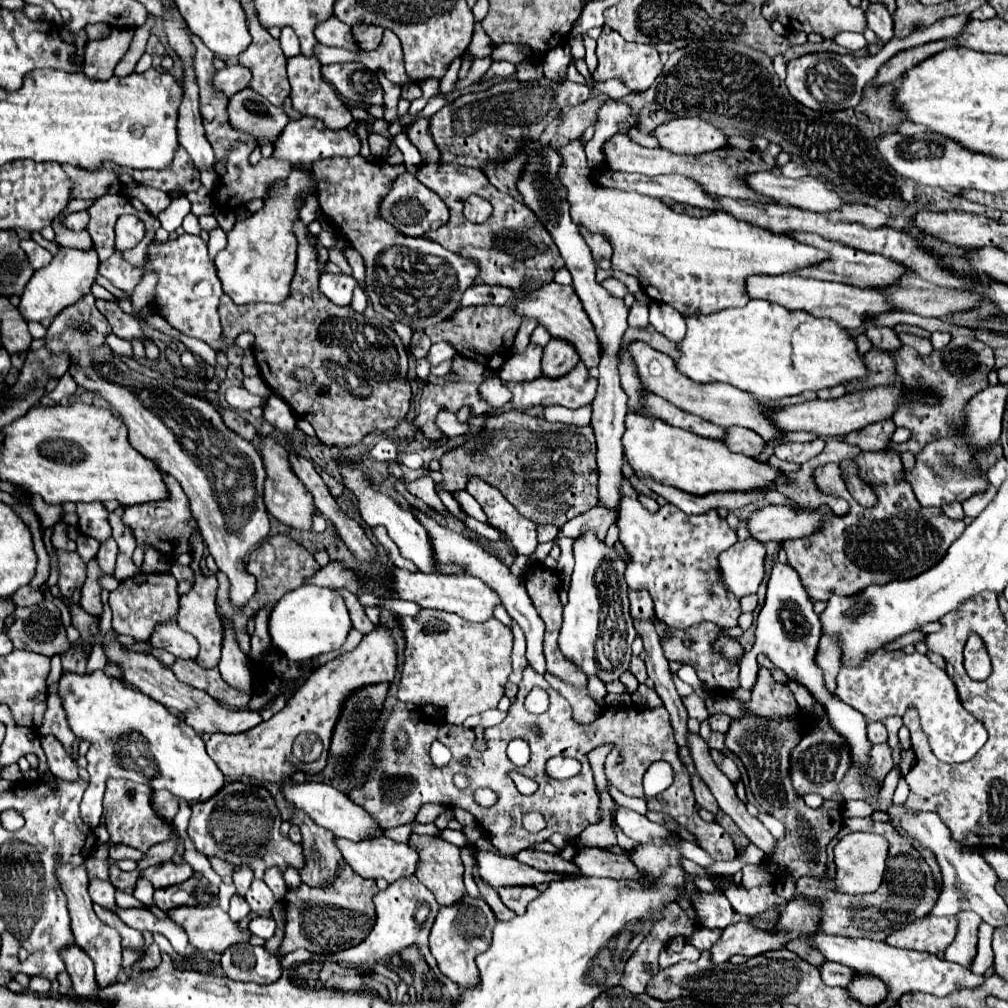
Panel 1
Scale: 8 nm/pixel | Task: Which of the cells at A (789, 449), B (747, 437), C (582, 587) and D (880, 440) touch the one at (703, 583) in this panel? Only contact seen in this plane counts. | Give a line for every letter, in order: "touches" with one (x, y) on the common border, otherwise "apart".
A: apart
B: apart
C: touches (625, 579)
D: apart

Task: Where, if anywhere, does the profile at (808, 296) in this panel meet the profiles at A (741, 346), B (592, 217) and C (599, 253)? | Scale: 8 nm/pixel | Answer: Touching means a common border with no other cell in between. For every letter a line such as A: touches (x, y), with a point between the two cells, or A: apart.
A: touches (801, 310)
B: touches (758, 274)
C: apart

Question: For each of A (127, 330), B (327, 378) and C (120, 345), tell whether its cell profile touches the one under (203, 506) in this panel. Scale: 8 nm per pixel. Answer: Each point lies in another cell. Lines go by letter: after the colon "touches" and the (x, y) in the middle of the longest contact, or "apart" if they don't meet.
A: touches (103, 316)
B: apart
C: touches (108, 344)

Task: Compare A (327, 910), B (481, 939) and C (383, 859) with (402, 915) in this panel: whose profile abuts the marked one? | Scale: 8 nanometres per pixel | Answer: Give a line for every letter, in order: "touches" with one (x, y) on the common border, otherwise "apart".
A: touches (369, 932)
B: touches (429, 935)
C: touches (401, 876)

